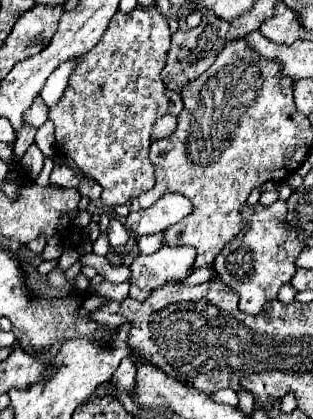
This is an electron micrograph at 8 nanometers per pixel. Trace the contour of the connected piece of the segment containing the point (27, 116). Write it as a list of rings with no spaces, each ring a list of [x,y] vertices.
[[[38,96],[32,106],[24,112],[23,121],[32,124],[34,128],[40,128],[48,118],[48,108],[43,100]]]

